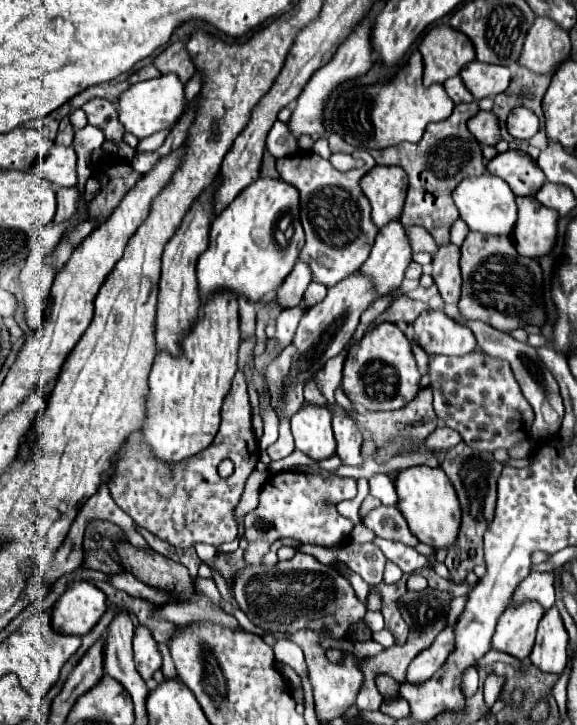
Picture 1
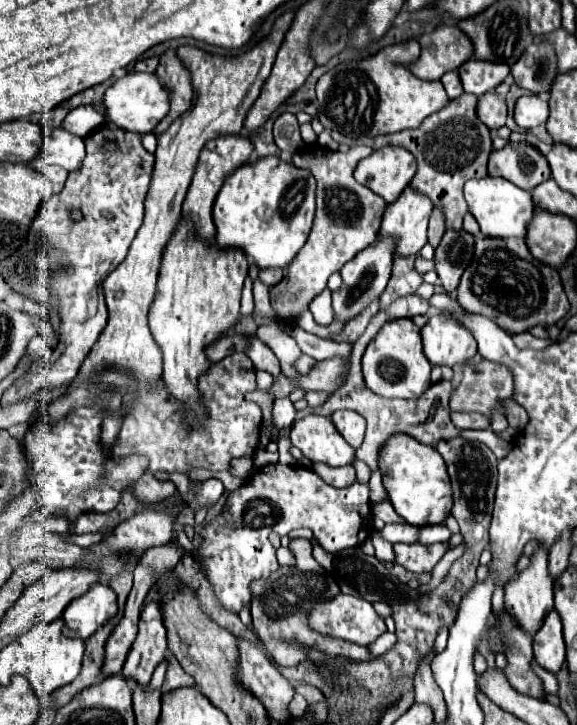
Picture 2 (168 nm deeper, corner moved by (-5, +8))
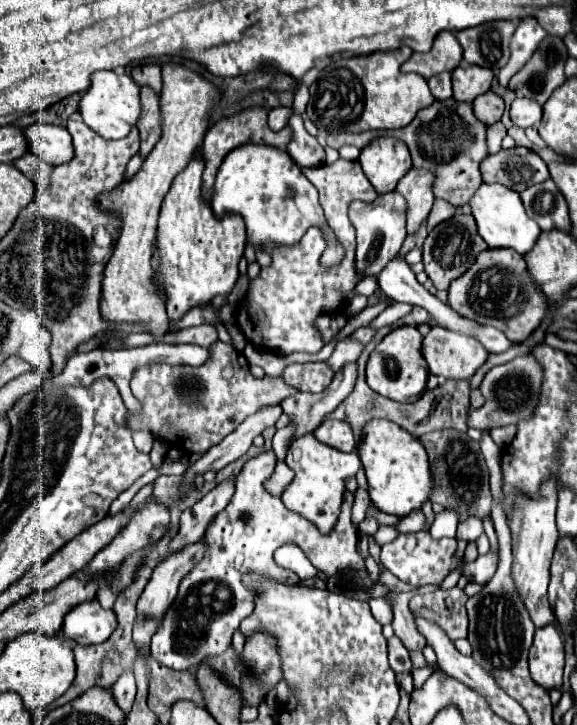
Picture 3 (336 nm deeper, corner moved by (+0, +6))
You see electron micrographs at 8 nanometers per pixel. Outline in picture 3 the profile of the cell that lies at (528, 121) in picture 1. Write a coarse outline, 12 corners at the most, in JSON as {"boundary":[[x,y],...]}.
{"boundary":[[514,99],[510,119],[526,129],[542,119],[542,105]]}

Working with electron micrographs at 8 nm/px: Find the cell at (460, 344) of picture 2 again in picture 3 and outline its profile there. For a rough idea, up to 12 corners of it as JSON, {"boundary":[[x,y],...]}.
{"boundary":[[440,325],[424,337],[432,375],[470,379],[488,359],[476,339]]}

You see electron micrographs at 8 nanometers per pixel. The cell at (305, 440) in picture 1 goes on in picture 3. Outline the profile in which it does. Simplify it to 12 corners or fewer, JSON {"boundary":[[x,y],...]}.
{"boundary":[[304,435],[284,461],[284,505],[330,533],[362,467]]}

